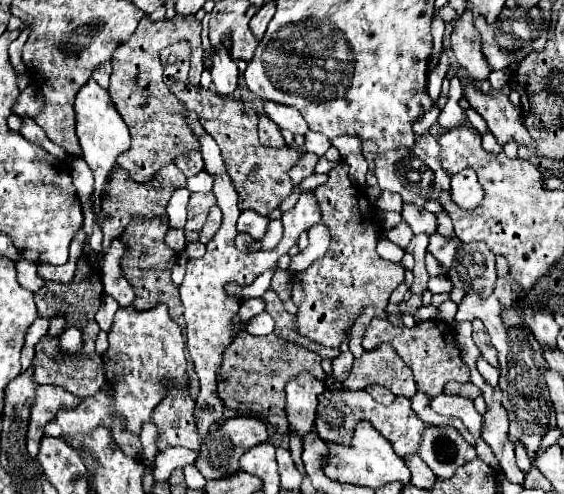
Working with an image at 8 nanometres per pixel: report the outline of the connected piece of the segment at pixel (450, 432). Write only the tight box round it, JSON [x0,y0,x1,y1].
[418,426,476,478]

